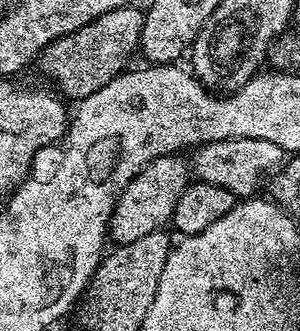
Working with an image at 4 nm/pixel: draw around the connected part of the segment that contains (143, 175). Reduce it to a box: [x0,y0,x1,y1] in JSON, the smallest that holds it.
[108,154,192,246]

